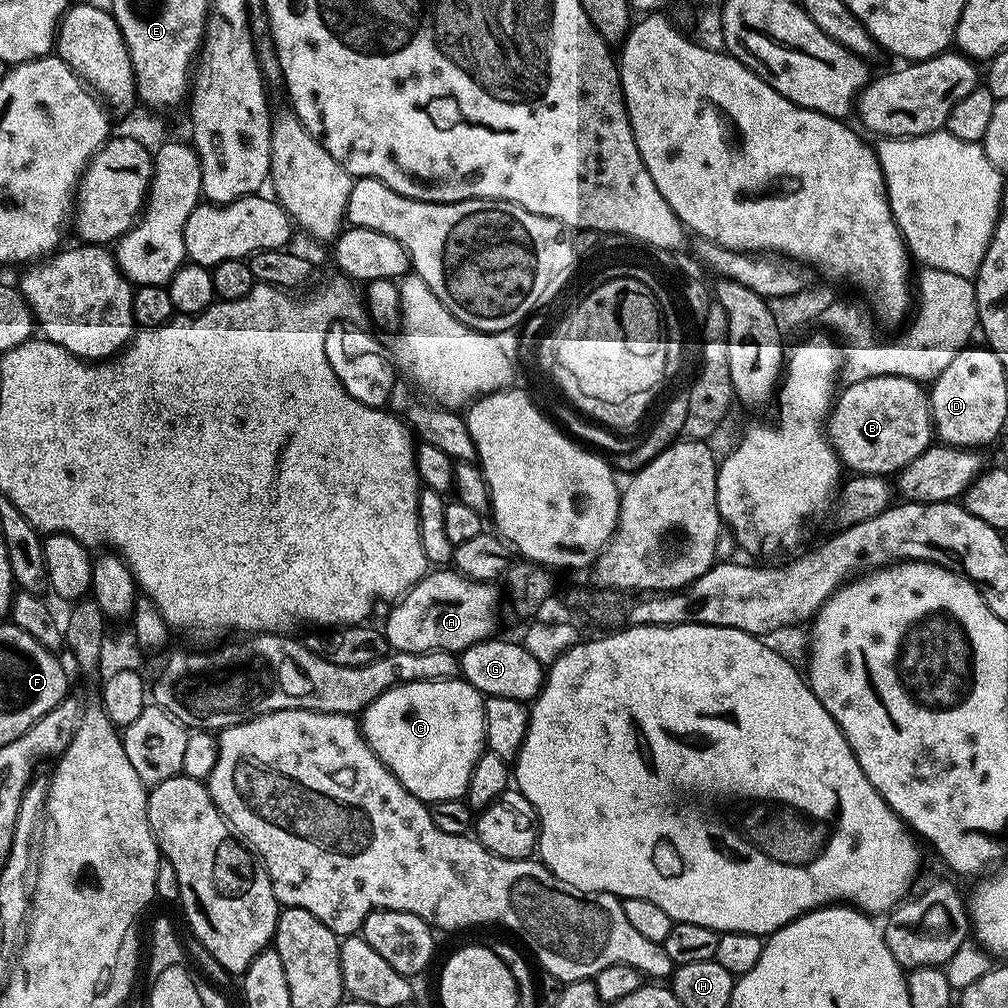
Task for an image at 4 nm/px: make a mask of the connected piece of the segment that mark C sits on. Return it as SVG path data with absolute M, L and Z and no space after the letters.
M462 678L452 679L397 682L374 698L374 702L370 702L362 713L364 739L374 754L396 775L403 788L425 802L467 797L468 783L474 780L476 765L486 752L486 698Z

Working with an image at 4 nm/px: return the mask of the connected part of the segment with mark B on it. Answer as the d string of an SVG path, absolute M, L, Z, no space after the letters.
M869 376L857 379L844 393L837 395L834 407L827 417L827 435L830 443L839 457L841 465L849 468L849 473L863 474L866 476L887 477L888 472L899 473L914 458L918 458L933 443L934 425L932 422L932 405L929 393L923 383L910 378L897 376Z

